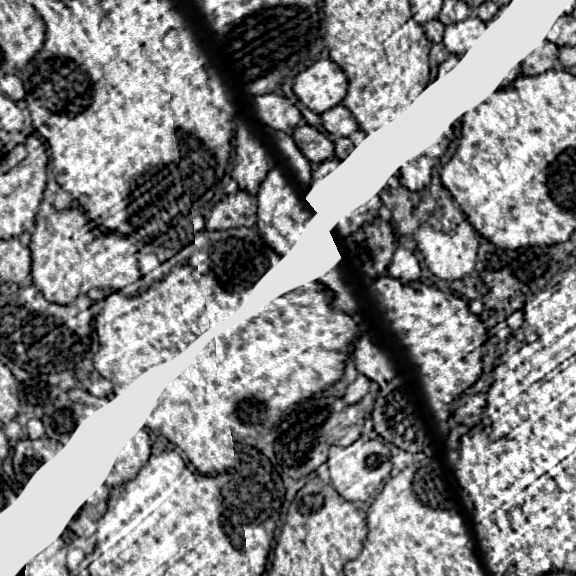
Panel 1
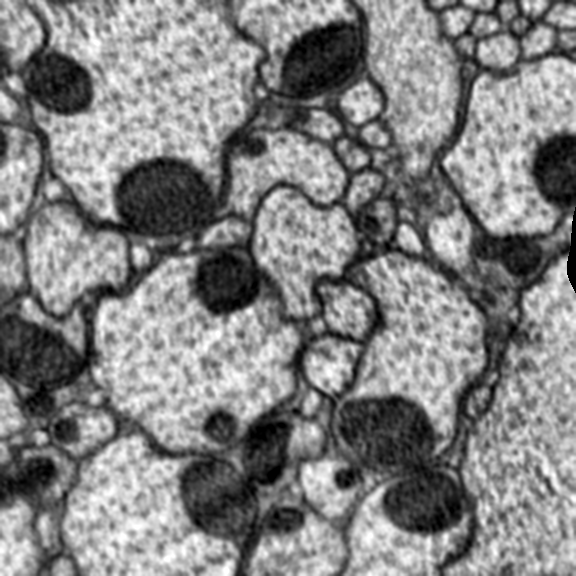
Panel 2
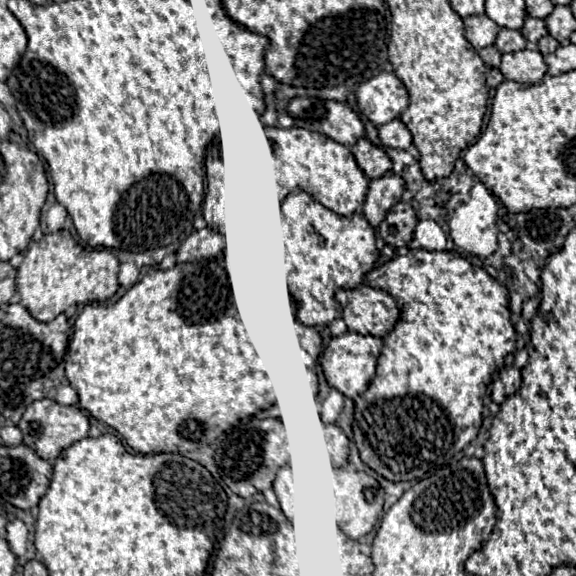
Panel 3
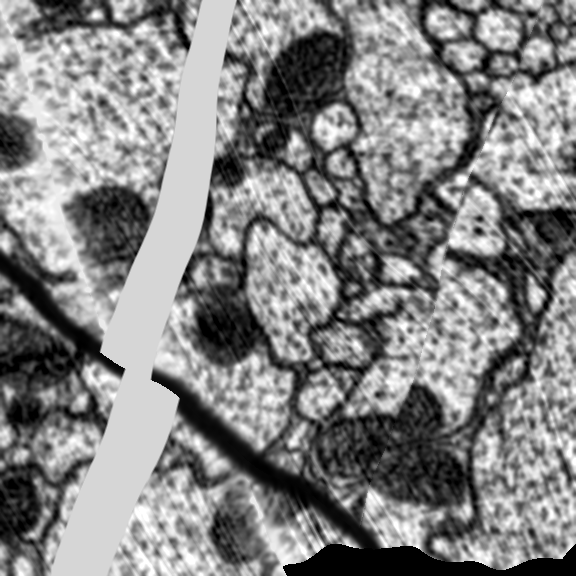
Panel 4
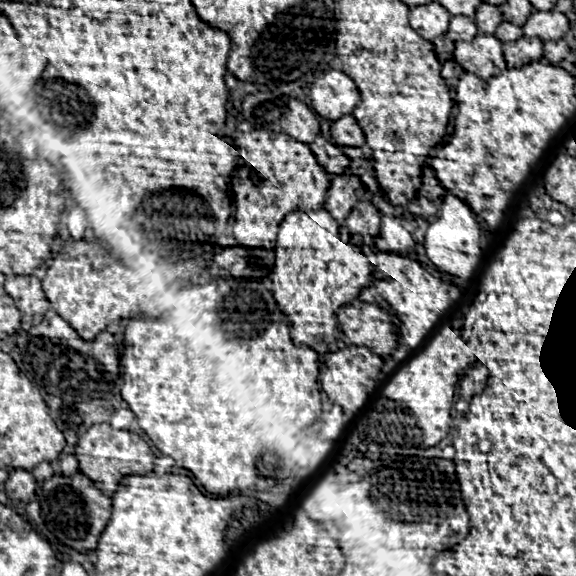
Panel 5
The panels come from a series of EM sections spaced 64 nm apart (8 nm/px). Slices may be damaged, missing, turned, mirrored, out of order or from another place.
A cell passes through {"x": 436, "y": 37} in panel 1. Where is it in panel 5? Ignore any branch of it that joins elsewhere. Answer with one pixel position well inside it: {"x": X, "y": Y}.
{"x": 445, "y": 46}

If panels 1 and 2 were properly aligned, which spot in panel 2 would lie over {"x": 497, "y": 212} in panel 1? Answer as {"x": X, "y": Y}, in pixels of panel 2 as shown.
{"x": 488, "y": 198}

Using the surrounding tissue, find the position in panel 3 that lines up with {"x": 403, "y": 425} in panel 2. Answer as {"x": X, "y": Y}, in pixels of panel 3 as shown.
{"x": 427, "y": 420}

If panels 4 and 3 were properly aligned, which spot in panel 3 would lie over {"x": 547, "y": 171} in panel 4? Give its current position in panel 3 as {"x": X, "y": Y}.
{"x": 537, "y": 170}

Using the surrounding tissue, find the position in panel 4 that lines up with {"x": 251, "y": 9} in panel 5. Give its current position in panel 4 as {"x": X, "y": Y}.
{"x": 268, "y": 41}

